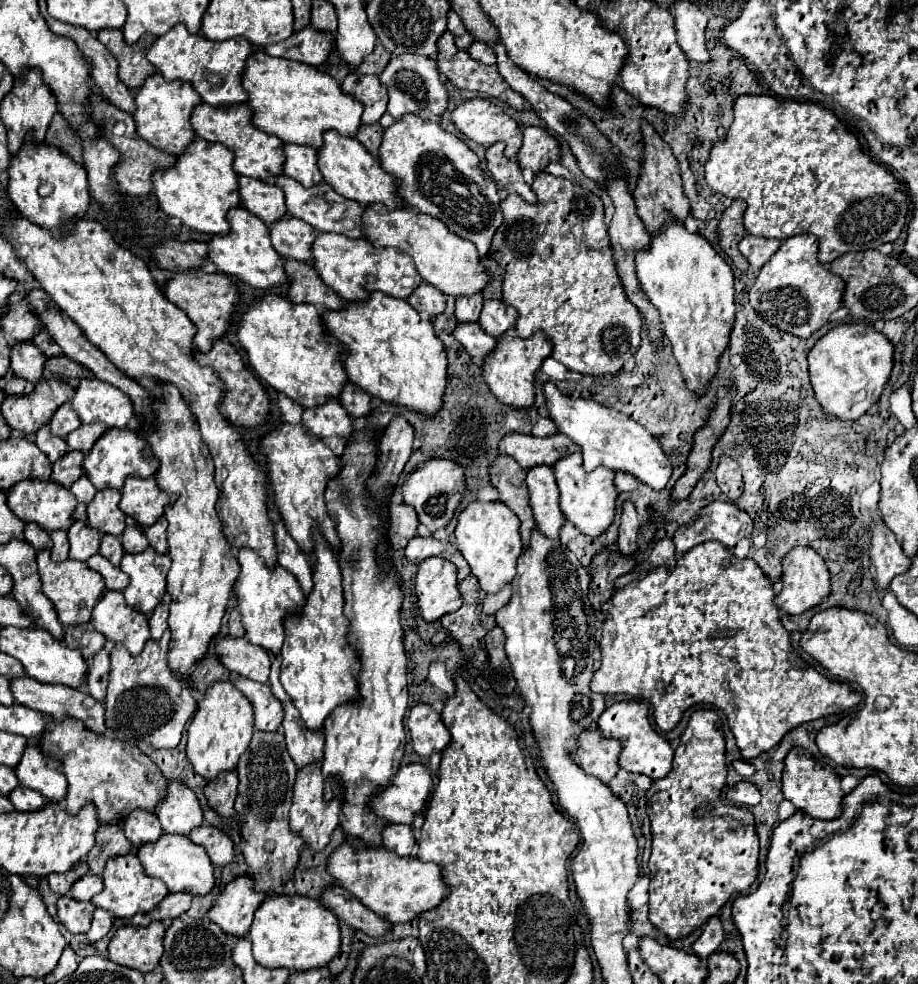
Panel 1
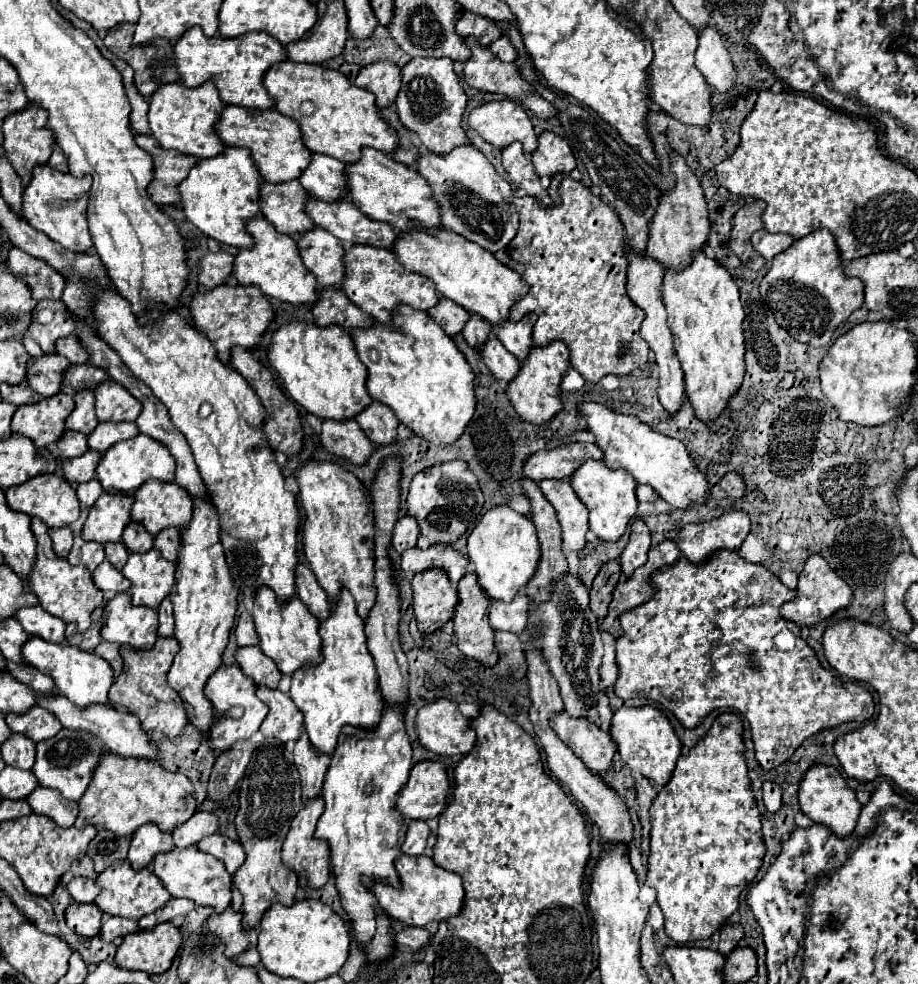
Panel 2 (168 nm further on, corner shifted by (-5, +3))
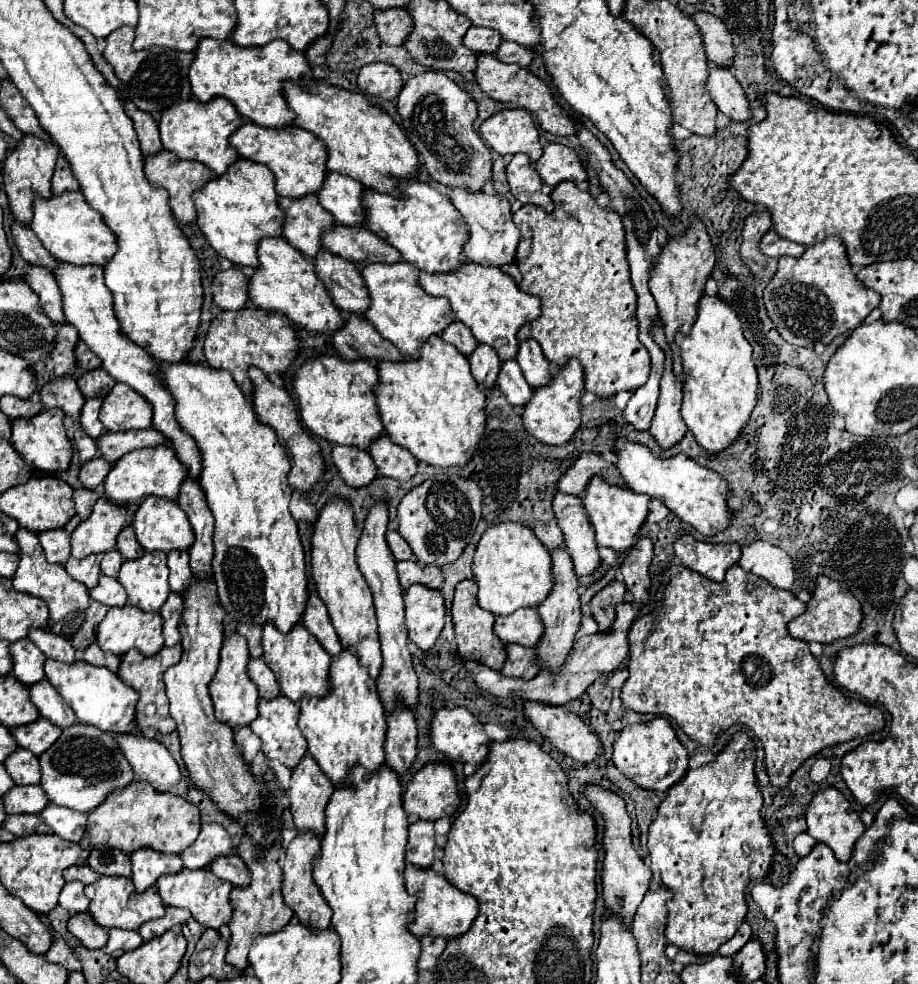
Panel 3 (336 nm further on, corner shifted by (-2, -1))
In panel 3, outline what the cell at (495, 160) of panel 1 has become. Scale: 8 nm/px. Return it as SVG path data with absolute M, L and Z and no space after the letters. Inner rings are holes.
M516 154L506 168L506 176L508 176L510 192L514 194L516 200L520 200L522 204L540 206L548 214L554 210L550 196L542 192L544 184L540 180L538 172L534 170L528 154Z

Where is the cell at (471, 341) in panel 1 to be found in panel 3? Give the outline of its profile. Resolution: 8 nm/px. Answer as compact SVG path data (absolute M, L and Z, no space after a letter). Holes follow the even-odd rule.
M516 360L502 362L502 370L498 374L498 388L502 390L502 394L514 408L524 408L526 402L530 402L532 388L524 380L522 370Z

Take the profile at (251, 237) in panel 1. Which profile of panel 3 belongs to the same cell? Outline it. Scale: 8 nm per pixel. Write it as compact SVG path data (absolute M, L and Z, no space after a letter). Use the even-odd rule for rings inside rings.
M264 238L258 246L258 260L260 268L256 268L250 278L250 302L254 308L282 312L300 328L318 334L334 334L334 330L342 330L346 316L334 306L324 282L316 278L312 260L294 250L284 238Z

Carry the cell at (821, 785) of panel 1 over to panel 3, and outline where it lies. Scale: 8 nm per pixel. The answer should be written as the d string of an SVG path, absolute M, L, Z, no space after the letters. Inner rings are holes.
M828 788L824 792L818 792L806 812L806 822L808 822L808 834L816 840L822 842L826 846L832 848L834 856L840 862L848 862L852 852L854 852L854 844L858 842L858 838L864 834L864 824L858 816L858 812L848 812L850 810L850 802L844 798L844 794L836 788Z

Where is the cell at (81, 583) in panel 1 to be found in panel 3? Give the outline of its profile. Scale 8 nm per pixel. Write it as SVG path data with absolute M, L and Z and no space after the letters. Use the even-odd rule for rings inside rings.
M20 528L16 532L16 542L20 546L20 564L18 570L12 578L12 586L18 592L26 592L32 594L40 600L44 600L50 608L50 622L58 622L62 620L68 612L74 610L84 610L90 604L90 596L88 596L88 588L78 584L74 578L70 578L70 574L66 574L64 564L50 564L44 556L44 550L38 542L38 536L26 528Z

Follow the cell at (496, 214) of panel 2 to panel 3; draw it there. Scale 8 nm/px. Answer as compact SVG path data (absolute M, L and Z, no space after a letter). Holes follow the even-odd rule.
M454 188L450 190L450 200L454 204L454 208L464 216L468 228L470 228L470 238L464 246L464 254L482 266L504 266L504 264L512 264L516 258L516 248L520 242L520 230L514 226L512 222L512 212L510 212L510 204L504 196L498 194L472 194L468 190L462 188Z

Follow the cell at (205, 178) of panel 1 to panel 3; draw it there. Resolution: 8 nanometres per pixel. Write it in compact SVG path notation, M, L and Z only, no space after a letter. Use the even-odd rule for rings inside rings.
M240 158L228 170L228 174L210 180L202 190L194 194L198 210L198 228L208 238L218 256L228 258L236 266L258 268L258 244L264 238L282 236L282 208L278 206L278 194L274 190L274 174L264 166Z

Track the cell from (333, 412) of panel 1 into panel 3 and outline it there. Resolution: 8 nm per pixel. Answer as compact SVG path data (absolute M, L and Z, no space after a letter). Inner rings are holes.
M334 446L332 460L338 468L340 478L352 488L368 486L378 476L378 468L372 456L364 450L350 446Z

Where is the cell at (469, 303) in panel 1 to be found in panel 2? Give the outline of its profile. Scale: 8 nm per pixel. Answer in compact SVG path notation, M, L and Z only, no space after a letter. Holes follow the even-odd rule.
M471 314L469 322L463 328L463 338L469 342L469 346L477 348L489 338L489 332L491 332L489 322L485 322L485 318L481 318L479 314Z

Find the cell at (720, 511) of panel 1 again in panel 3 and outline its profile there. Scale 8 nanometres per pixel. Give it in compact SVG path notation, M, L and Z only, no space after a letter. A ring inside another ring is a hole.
M690 534L680 536L674 542L674 550L686 568L714 582L722 582L726 570L734 566L740 558L738 544L708 544L694 540Z

